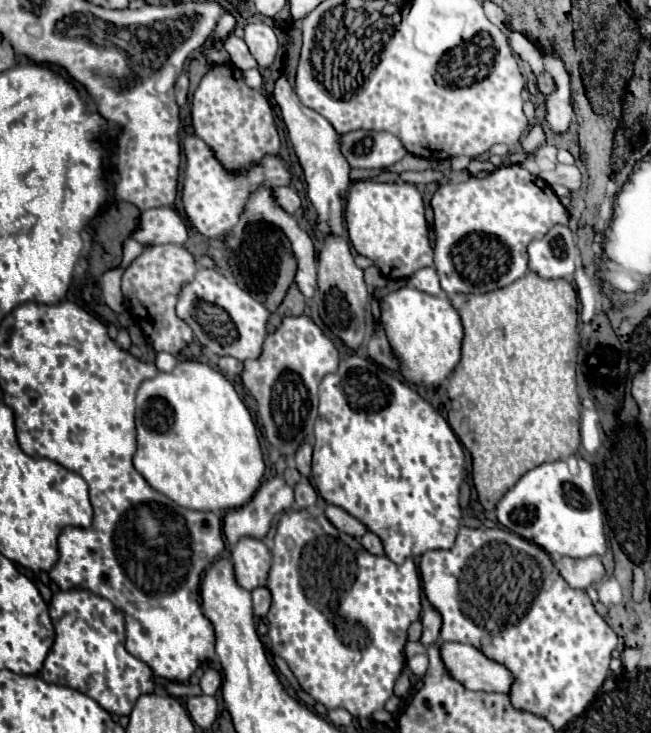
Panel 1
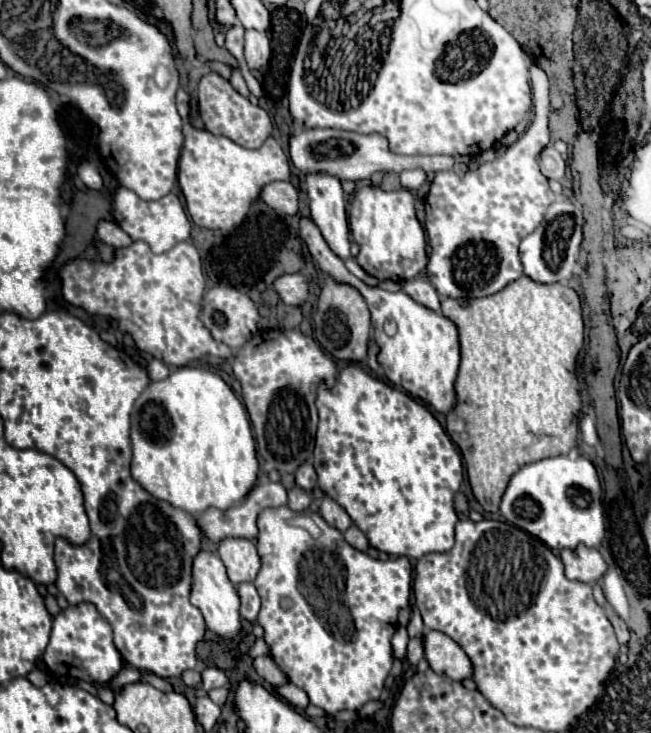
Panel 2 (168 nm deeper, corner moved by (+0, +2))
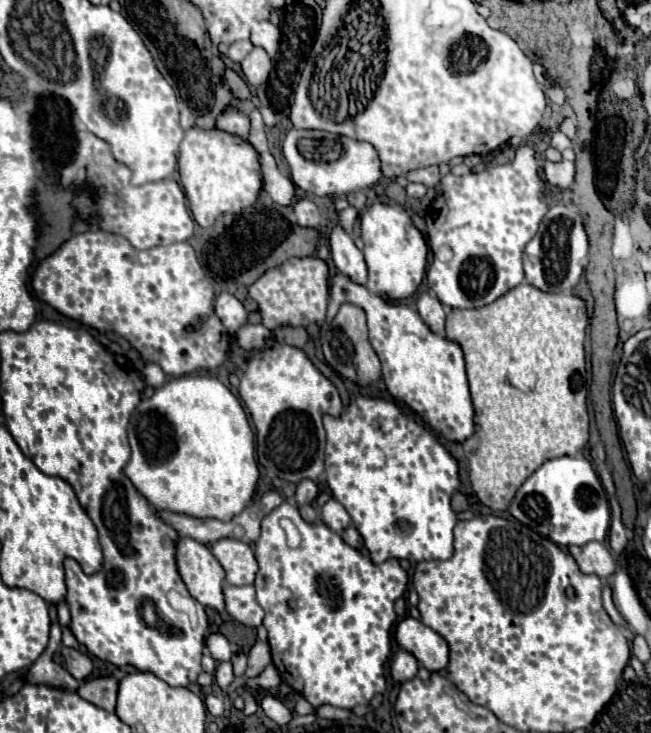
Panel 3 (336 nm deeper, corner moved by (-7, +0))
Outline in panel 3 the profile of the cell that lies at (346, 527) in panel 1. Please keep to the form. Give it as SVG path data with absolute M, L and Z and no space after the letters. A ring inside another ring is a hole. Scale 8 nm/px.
M331 498L323 508L321 508L321 516L323 516L323 524L327 528L331 528L333 532L341 534L349 524L351 524L351 518L347 514L347 510L335 500Z

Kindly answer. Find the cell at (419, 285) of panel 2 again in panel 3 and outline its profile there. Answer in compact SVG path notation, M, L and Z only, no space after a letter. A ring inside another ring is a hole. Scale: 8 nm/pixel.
M421 294L417 300L417 312L421 320L431 328L431 332L443 336L445 334L445 310L441 302L433 294Z

